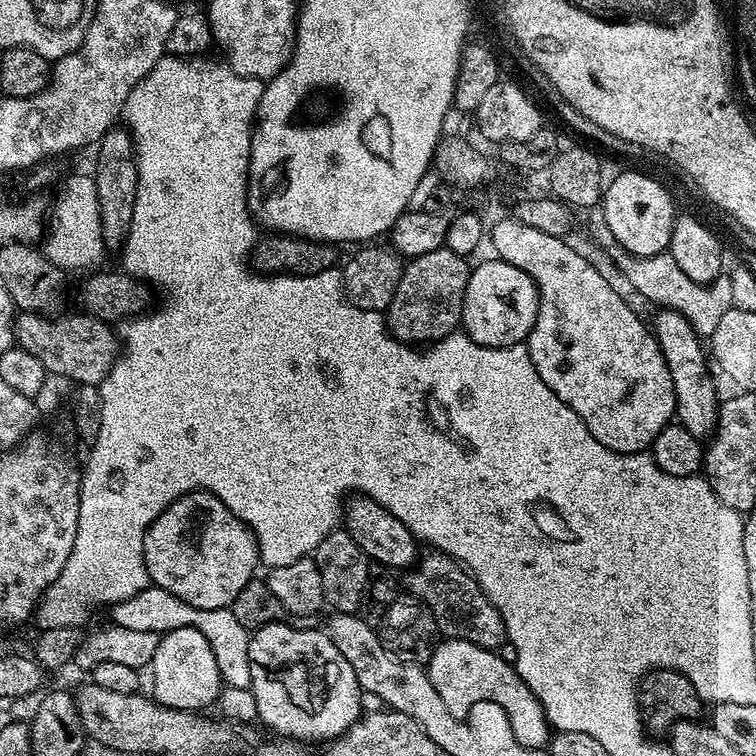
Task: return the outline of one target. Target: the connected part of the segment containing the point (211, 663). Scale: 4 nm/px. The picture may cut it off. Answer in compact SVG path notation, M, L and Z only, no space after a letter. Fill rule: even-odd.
M194 628L170 630L161 635L160 641L158 642L158 650L154 650L154 658L150 665L151 672L152 689L150 689L150 692L156 703L162 706L177 708L178 710L194 712L207 709L204 708L207 704L212 706L217 703L222 689L222 681L216 656L210 648L210 643L206 640L205 635Z

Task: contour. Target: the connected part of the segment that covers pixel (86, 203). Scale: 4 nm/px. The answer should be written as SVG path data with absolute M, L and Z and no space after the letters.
M91 175L72 176L65 182L64 189L52 208L52 224L50 220L42 251L50 262L65 270L84 268L87 264L96 264L103 258L106 245L102 238L96 182Z

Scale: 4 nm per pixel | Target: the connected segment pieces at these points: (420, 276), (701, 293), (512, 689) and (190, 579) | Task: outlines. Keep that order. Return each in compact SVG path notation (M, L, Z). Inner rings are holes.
M449 248L430 250L430 254L413 256L404 265L404 273L386 310L389 332L402 344L424 346L446 338L461 327L462 302L466 298L469 261Z
M599 215L592 216L588 220L592 228L592 236L608 251L610 259L616 263L616 268L628 279L628 284L640 296L645 296L652 304L660 304L661 309L673 308L690 326L696 331L697 336L708 338L712 335L718 322L722 319L722 314L733 307L732 295L730 294L730 278L726 274L721 274L712 284L699 284L686 278L682 274L682 269L678 267L678 262L669 252L659 252L653 256L631 256L626 249L618 244L610 234L610 230L602 223Z
M444 638L433 650L426 671L434 690L442 694L448 708L455 709L456 700L460 704L472 704L471 706L481 702L497 704L502 706L502 710L510 718L514 738L518 738L522 746L544 748L549 743L550 725L544 717L544 707L540 705L530 686L522 682L515 667L504 662L496 650L483 648L474 642Z
M188 492L177 500L146 530L144 535L144 561L149 581L155 587L182 598L198 610L227 608L238 598L242 586L246 586L257 575L256 564L261 563L260 548L256 536L247 524L243 524L228 507L212 492Z

